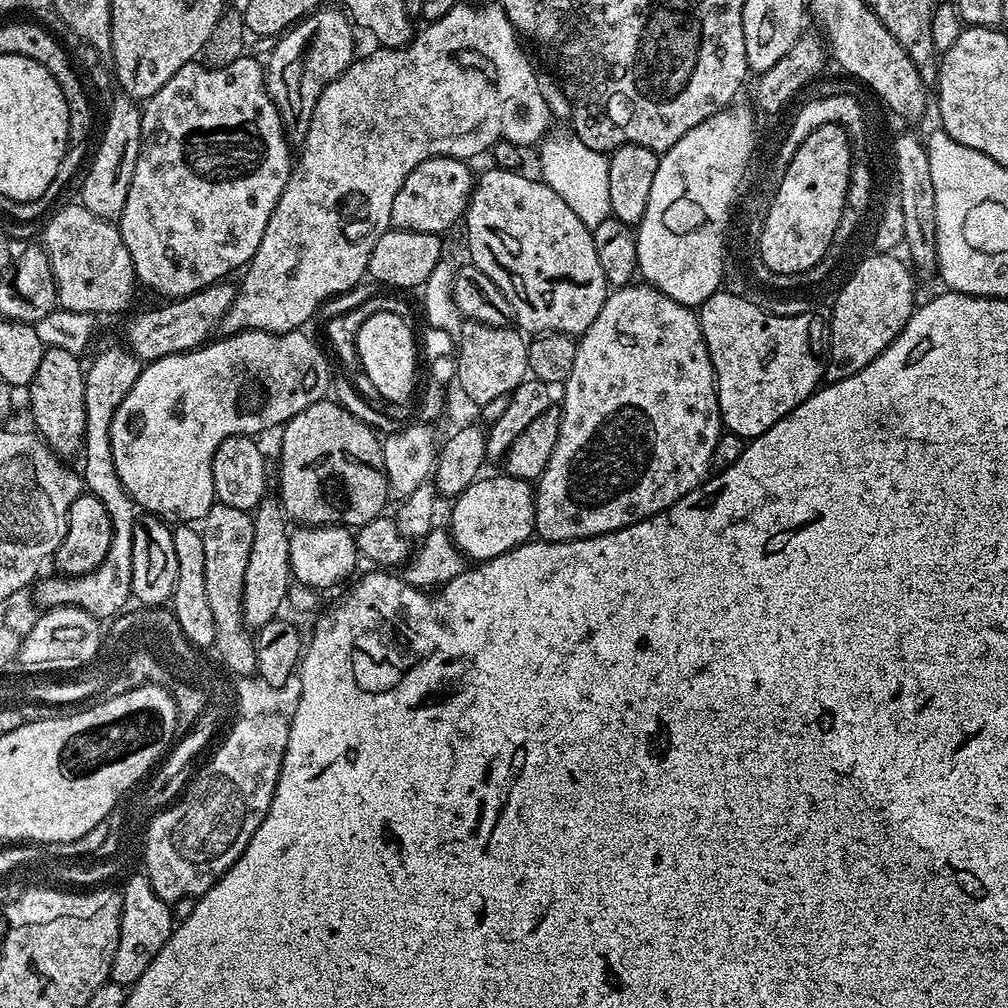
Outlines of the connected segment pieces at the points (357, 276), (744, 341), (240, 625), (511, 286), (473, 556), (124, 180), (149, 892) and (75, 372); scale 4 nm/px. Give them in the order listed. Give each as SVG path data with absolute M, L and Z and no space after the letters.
M458 2L450 10L450 14L442 14L442 18L425 23L423 26L425 28L420 28L411 43L403 48L380 46L376 48L377 52L372 52L369 56L361 55L353 59L351 66L322 90L314 106L314 114L310 118L310 130L299 149L300 156L298 152L298 159L291 174L288 175L286 186L278 198L278 206L274 206L274 214L270 214L270 222L266 222L266 230L262 234L262 242L258 242L258 250L254 258L249 260L243 269L244 281L239 281L230 310L226 310L226 314L220 320L219 331L224 336L235 336L238 332L282 333L303 329L305 327L303 324L323 306L327 296L340 296L343 292L350 291L360 279L365 279L370 262L370 250L374 250L374 242L378 242L378 238L382 238L382 234L386 234L392 227L390 206L394 206L394 198L398 195L398 190L402 190L402 182L406 182L414 166L435 156L449 156L468 162L471 161L471 156L482 155L487 148L494 147L499 140L536 146L549 135L553 125L551 126L552 112L548 109L548 100L540 89L540 80L536 77L527 54L520 46L521 37L516 27L508 21L508 15L499 3L476 5Z
M721 290L699 305L698 315L716 375L716 393L723 427L736 436L755 438L789 416L803 400L821 387L824 360L826 364L826 320L812 312L779 316L776 312L759 308L748 298L731 290Z
M222 503L213 504L202 522L206 550L206 598L214 614L215 651L220 651L229 673L252 676L256 671L256 642L244 623L242 586L246 582L246 561L250 559L250 542L254 542L254 526L248 512Z
M488 168L481 176L479 173L475 177L472 198L462 221L463 227L468 227L468 252L472 255L471 263L478 270L482 270L482 274L486 274L486 278L490 278L490 282L494 282L494 286L498 286L498 290L502 290L502 294L506 294L506 302L510 302L516 315L515 327L521 333L561 332L567 336L579 338L592 325L594 318L598 318L604 301L610 295L610 285L608 279L602 274L602 265L599 264L598 254L594 251L592 229L584 225L582 218L578 218L578 214L574 214L574 210L570 210L570 206L566 206L566 202L562 202L562 198L558 198L558 194L549 184L545 184L543 179L535 179L531 180L530 177L523 176L520 172L511 172L508 168Z
M507 474L492 476L489 480L477 478L461 496L455 497L452 504L452 542L472 562L493 560L498 554L506 554L519 544L529 543L533 539L536 526L536 497L529 481L519 480Z
M117 95L112 109L108 112L108 121L104 124L104 133L100 136L100 145L96 148L96 157L80 184L79 203L90 210L90 214L98 214L103 220L119 221L122 210L126 206L126 198L130 194L130 182L134 178L134 166L140 153L142 138L142 108L131 96Z
M147 875L132 876L125 882L120 892L122 898L122 914L120 915L120 933L118 934L118 950L114 950L111 983L131 986L146 974L146 966L154 962L158 950L166 946L174 927L172 909L169 901L158 898L154 894L154 886L150 886Z
M45 347L38 374L27 385L28 404L32 407L32 424L41 440L61 458L79 457L84 447L86 430L86 368L68 348Z

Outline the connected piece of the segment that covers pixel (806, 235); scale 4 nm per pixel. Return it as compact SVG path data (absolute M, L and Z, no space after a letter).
M824 124L818 126L798 146L797 152L790 161L790 171L786 178L782 178L782 186L778 186L778 194L774 194L770 214L766 214L766 222L762 226L760 249L762 262L769 273L796 275L815 266L826 254L847 202L847 190L854 165L852 145L854 144L850 136L839 124Z

